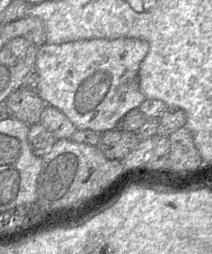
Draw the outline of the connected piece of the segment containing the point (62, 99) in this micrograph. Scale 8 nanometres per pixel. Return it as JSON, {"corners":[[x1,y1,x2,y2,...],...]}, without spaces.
{"corners":[[138,38,45,43,37,52,36,91,47,105,63,112,77,130,103,133,118,128,119,121,146,99,139,86,139,69,148,51,148,42]]}

